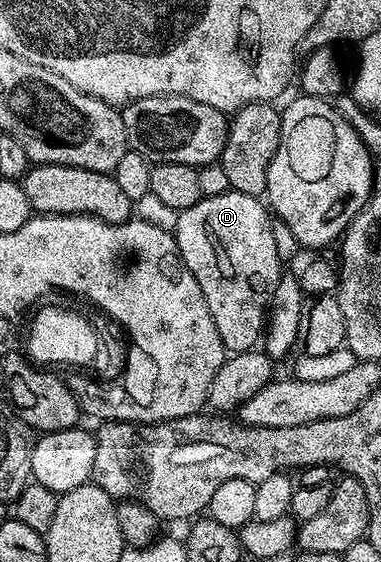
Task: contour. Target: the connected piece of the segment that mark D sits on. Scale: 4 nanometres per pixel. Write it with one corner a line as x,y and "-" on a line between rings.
233,191
211,197
203,196
192,207
179,212
178,222
172,232
182,262
188,271
192,271
196,283
200,285
200,291
204,293
204,303
208,303
208,311
212,311
212,323
216,323
216,331
220,333
227,354
246,353
255,348
263,336
267,306
273,289
284,273
283,262
276,255
274,226
267,206
257,197

